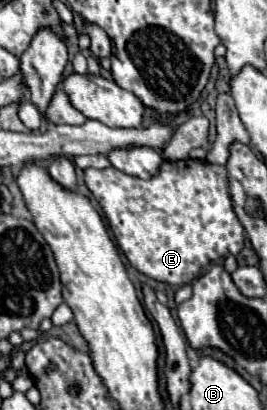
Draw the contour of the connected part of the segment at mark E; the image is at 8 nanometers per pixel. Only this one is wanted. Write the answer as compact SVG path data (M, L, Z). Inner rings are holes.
M193 159L165 161L161 165L159 175L151 177L149 181L131 177L119 169L85 169L85 183L103 207L117 245L125 253L131 267L155 281L163 281L177 287L189 285L201 273L203 267L227 257L229 253L239 255L239 251L245 247L245 229L233 211L225 165L213 165L209 161Z

